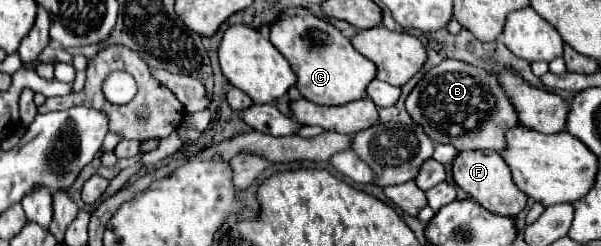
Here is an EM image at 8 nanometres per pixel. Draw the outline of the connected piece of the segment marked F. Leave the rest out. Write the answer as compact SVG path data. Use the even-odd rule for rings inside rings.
M494 150L460 152L452 162L452 178L454 178L456 186L460 186L466 194L470 194L488 212L496 212L500 216L516 216L526 206L526 194L522 194L514 186L506 162Z

